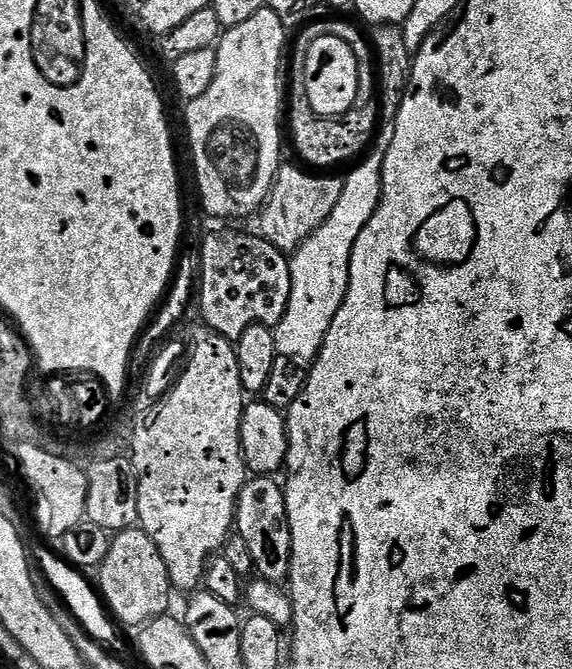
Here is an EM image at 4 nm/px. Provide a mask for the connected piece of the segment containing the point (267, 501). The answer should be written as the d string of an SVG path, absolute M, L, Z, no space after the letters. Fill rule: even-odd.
M256 476L245 481L236 504L235 529L254 562L259 579L277 584L287 581L292 571L293 538L286 510L284 490L280 482L270 476Z

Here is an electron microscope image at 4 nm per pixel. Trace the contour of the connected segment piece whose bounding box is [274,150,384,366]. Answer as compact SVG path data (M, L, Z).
M372 150L363 160L364 164L357 163L357 168L344 176L342 198L338 198L334 214L330 214L330 218L326 218L326 222L318 226L315 234L306 238L306 242L302 242L302 246L290 256L290 302L286 306L282 322L278 322L274 329L276 350L279 355L294 358L305 366L311 365L322 350L324 339L330 330L330 322L334 322L334 314L338 314L346 298L354 242L358 234L362 234L366 222L370 222L372 216L368 213L368 208L376 208L380 201L380 171L384 165L384 153Z

